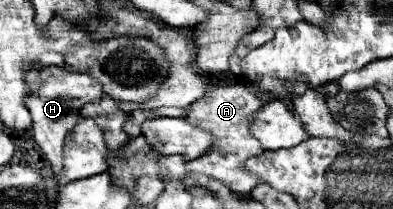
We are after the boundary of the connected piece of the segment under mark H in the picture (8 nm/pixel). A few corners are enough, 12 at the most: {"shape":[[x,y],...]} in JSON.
{"shape":[[29,70],[25,106],[33,138],[61,176],[65,136],[85,102],[99,102],[89,74]]}

